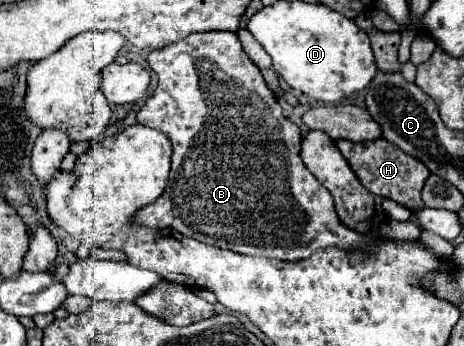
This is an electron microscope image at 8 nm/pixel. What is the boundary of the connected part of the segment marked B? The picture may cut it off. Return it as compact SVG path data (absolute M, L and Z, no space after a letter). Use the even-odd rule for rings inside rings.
M203 32L203 34L193 34L173 46L161 48L161 50L153 50L147 56L149 66L153 68L153 72L157 74L159 82L157 88L153 92L153 96L145 102L145 106L141 108L141 112L137 114L137 122L145 124L149 128L157 128L161 132L165 132L171 142L173 142L173 156L171 156L171 174L169 174L169 186L165 188L165 194L145 206L141 210L141 214L137 214L137 222L149 226L149 228L173 228L177 232L181 232L183 236L195 238L203 244L213 244L217 248L227 248L233 250L237 254L245 254L245 256L265 256L265 258L277 258L277 260L289 260L289 262L299 262L299 260L307 260L311 254L315 254L317 250L335 246L347 252L365 252L371 250L371 246L377 242L377 236L369 236L369 234L359 234L355 230L349 230L337 216L335 206L333 206L333 198L329 194L329 190L305 168L299 150L301 150L301 134L299 128L289 122L283 116L283 110L277 102L277 96L267 88L259 68L249 60L249 56L245 54L245 50L241 48L237 36L233 32Z

